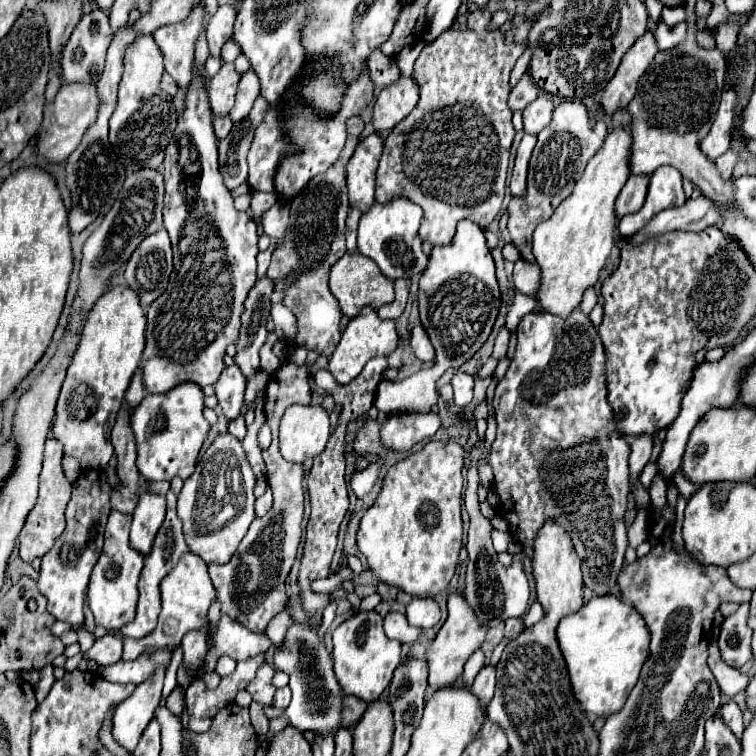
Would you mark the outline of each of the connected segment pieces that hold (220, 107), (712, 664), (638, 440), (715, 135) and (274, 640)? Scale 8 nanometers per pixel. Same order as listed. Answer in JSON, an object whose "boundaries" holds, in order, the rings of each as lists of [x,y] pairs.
{"boundaries":[[[[223,63],[223,67],[219,69],[219,73],[209,79],[207,93],[209,93],[211,111],[215,115],[227,115],[231,111],[239,77],[241,75],[237,73],[237,69],[235,69],[233,63]]],[[[715,641],[709,645],[709,669],[715,675],[721,693],[725,693],[727,697],[735,697],[737,693],[743,693],[747,689],[747,683],[749,683],[747,673],[725,665]]],[[[633,435],[629,437],[631,445],[631,457],[629,457],[629,469],[631,469],[631,481],[639,477],[643,467],[647,465],[653,449],[653,437],[649,435]]],[[[725,91],[721,97],[721,105],[713,121],[713,127],[707,133],[707,137],[701,141],[701,151],[709,159],[717,159],[729,149],[733,125],[735,125],[735,93]]],[[[281,611],[279,615],[275,615],[271,621],[269,621],[269,625],[267,625],[267,629],[263,631],[265,633],[265,637],[271,641],[271,645],[273,647],[277,647],[277,645],[281,645],[283,643],[283,635],[287,635],[287,631],[289,631],[289,627],[295,623],[295,619],[293,619],[293,615],[291,613],[287,613],[287,611]]]]}

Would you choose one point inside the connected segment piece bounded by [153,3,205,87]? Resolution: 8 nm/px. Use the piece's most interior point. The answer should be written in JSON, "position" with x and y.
{"position":[177,42]}

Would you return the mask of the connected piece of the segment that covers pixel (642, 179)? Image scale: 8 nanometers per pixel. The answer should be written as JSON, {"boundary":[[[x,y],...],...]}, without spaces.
{"boundary":[[[631,175],[627,183],[623,185],[619,197],[617,197],[617,217],[635,213],[641,209],[645,195],[647,195],[647,185],[649,185],[651,175]]]}

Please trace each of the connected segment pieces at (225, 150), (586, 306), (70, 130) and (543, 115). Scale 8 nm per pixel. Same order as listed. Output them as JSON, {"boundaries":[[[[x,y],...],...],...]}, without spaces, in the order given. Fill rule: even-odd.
{"boundaries":[[[[257,97],[251,113],[245,119],[233,123],[231,133],[219,141],[219,169],[227,189],[231,191],[247,179],[247,151],[255,129],[265,119],[267,111],[269,103],[263,97]]],[[[589,287],[587,291],[585,291],[585,295],[583,295],[583,301],[581,301],[581,311],[583,313],[591,313],[591,309],[597,305],[597,299],[599,299],[599,295],[597,295],[597,289],[595,287]]],[[[67,83],[55,95],[51,105],[45,105],[45,117],[39,135],[39,155],[51,161],[67,161],[67,157],[77,149],[83,133],[97,121],[101,99],[97,95],[95,83]]],[[[541,93],[533,103],[529,103],[523,111],[523,129],[525,133],[533,133],[537,135],[549,121],[553,115],[553,97],[549,93]]]]}

